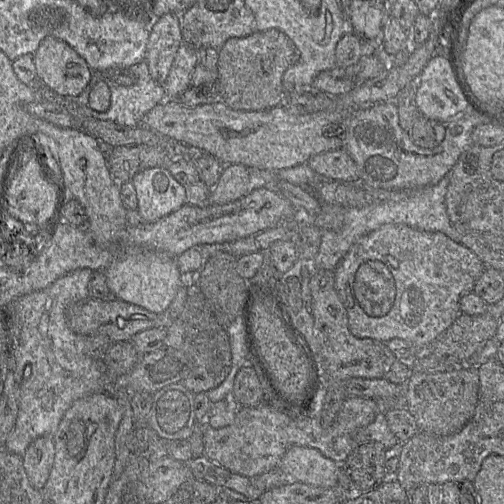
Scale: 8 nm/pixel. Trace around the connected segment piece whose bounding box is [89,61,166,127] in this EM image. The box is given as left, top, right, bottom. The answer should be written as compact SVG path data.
M146 61L134 64L127 70L135 76L135 84L125 87L109 82L108 85L111 92L111 104L109 109L105 112L96 112L89 108L89 114L91 116L102 121L112 121L128 127L138 127L142 125L144 116L151 109L166 100L164 87L151 78Z

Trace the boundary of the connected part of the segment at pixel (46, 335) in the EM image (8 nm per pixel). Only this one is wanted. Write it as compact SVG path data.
M76 269L42 290L19 297L8 306L12 314L10 347L14 363L11 369L20 386L16 422L5 443L8 452L22 457L35 439L55 435L62 417L76 400L93 393L104 392L102 361L97 361L86 354L88 336L74 333L65 320L65 309L69 305L89 298L88 284L93 274L90 269Z

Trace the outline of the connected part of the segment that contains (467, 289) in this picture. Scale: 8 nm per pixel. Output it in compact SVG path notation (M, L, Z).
M385 224L359 238L341 259L334 269L335 289L347 311L349 330L355 337L368 338L383 343L400 338L412 344L417 352L425 352L461 314L459 308L461 298L473 292L475 284L485 268L484 263L470 249L462 243L453 241L442 232L422 231L405 224Z

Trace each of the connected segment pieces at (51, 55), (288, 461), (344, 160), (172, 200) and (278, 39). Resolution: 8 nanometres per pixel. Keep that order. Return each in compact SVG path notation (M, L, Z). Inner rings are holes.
M46 37L34 53L38 80L64 97L76 97L89 84L92 70L66 42Z
M291 446L282 457L278 468L289 474L292 481L321 487L337 486L338 464L310 447Z
M337 149L312 156L307 164L318 175L335 181L358 183L359 176L352 157L344 150Z
M166 167L140 171L131 182L138 200L137 211L145 223L154 223L186 204L185 189Z
M277 29L228 39L218 51L220 100L236 111L262 111L281 105L284 102L283 74L299 59L294 43Z

